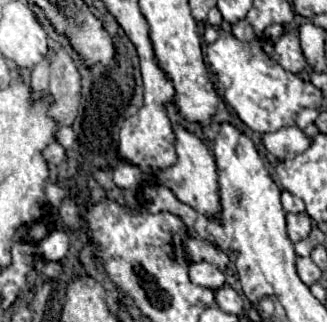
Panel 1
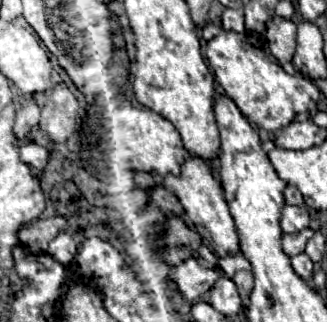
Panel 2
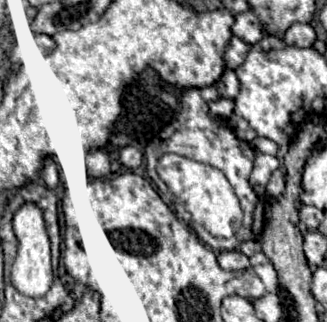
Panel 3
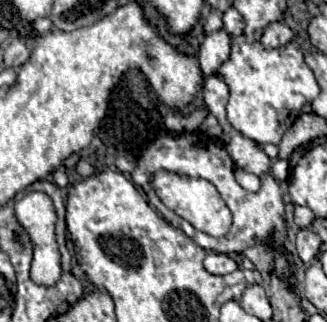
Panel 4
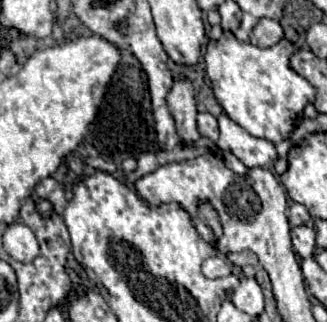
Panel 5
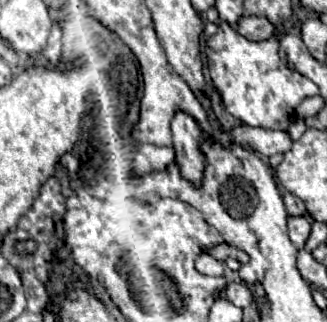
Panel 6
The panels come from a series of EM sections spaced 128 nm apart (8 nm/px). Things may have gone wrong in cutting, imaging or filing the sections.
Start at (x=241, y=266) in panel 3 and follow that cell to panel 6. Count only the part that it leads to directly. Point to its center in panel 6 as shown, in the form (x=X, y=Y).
(x=206, y=265)

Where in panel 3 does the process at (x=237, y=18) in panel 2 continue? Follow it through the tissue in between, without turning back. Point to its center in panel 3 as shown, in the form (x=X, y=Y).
(x=300, y=36)

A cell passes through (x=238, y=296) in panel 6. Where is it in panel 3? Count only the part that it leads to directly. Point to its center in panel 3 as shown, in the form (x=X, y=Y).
(x=268, y=306)

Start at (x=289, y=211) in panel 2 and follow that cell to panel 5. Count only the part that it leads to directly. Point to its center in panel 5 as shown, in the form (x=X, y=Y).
(x=304, y=240)

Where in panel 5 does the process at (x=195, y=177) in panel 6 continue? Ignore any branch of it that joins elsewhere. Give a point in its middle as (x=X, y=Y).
(x=182, y=104)

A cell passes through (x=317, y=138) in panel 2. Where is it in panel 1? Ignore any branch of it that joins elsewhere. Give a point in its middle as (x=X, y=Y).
(x=285, y=144)

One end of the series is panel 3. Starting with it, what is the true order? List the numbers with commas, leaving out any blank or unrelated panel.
3, 4, 5, 6, 1, 2

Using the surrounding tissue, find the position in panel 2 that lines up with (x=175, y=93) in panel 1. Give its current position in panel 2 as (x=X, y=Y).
(x=174, y=89)

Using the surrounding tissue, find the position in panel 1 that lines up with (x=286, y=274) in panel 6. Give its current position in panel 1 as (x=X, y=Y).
(x=287, y=278)

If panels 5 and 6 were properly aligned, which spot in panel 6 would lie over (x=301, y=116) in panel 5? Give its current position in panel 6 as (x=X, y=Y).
(x=300, y=112)

